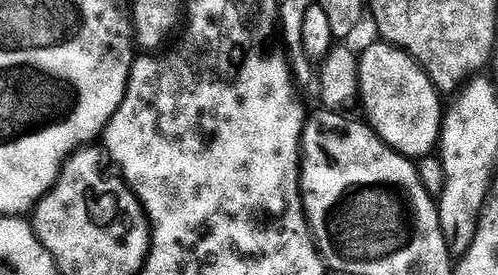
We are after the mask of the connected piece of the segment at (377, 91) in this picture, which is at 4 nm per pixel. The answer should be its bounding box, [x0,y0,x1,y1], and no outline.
[358,43,443,159]

